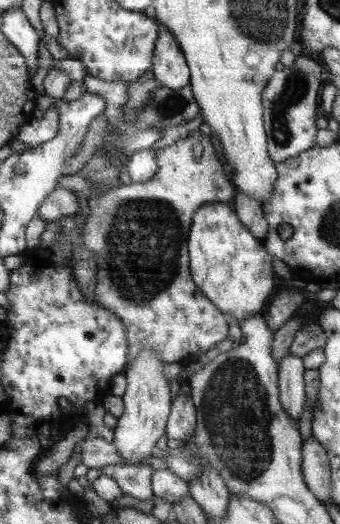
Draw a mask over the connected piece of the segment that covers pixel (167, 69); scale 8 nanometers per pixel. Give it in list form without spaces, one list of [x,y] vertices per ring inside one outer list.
[[[160,22],[158,25],[158,39],[155,44],[153,52],[153,68],[151,69],[153,79],[158,82],[158,85],[168,89],[180,89],[189,85],[189,66],[185,64],[185,56],[181,53],[181,47],[178,46],[176,38],[166,29],[166,26],[162,26]]]

